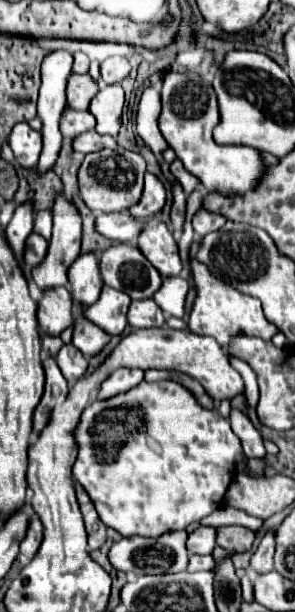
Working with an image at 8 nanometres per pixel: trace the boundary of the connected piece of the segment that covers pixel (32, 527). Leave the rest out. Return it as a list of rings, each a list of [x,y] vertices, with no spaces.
[[[32,515],[28,531],[26,531],[26,537],[20,543],[20,553],[26,555],[28,559],[32,559],[36,549],[40,549],[40,541],[42,541],[42,521],[36,515]]]

